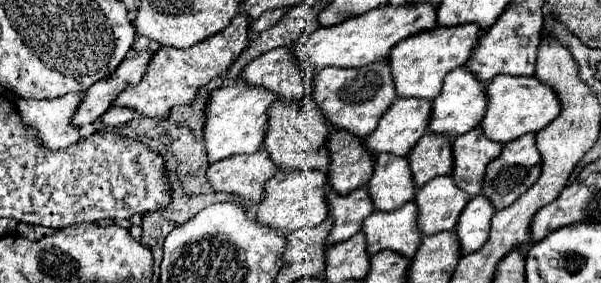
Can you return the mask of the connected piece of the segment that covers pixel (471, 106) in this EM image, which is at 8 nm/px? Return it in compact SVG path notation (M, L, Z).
M458 67L446 75L442 93L432 103L430 131L446 133L450 137L468 133L470 129L478 127L478 121L482 121L482 113L486 113L486 85L478 81L466 67Z

